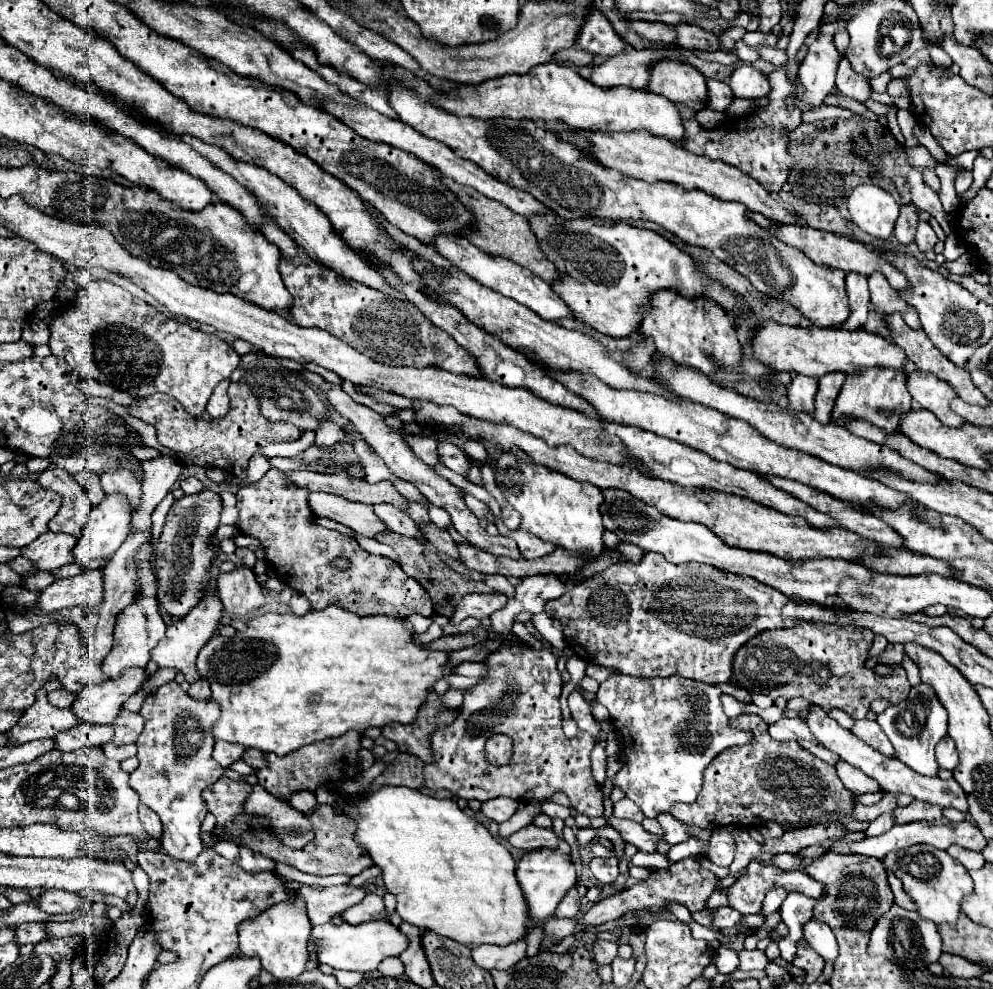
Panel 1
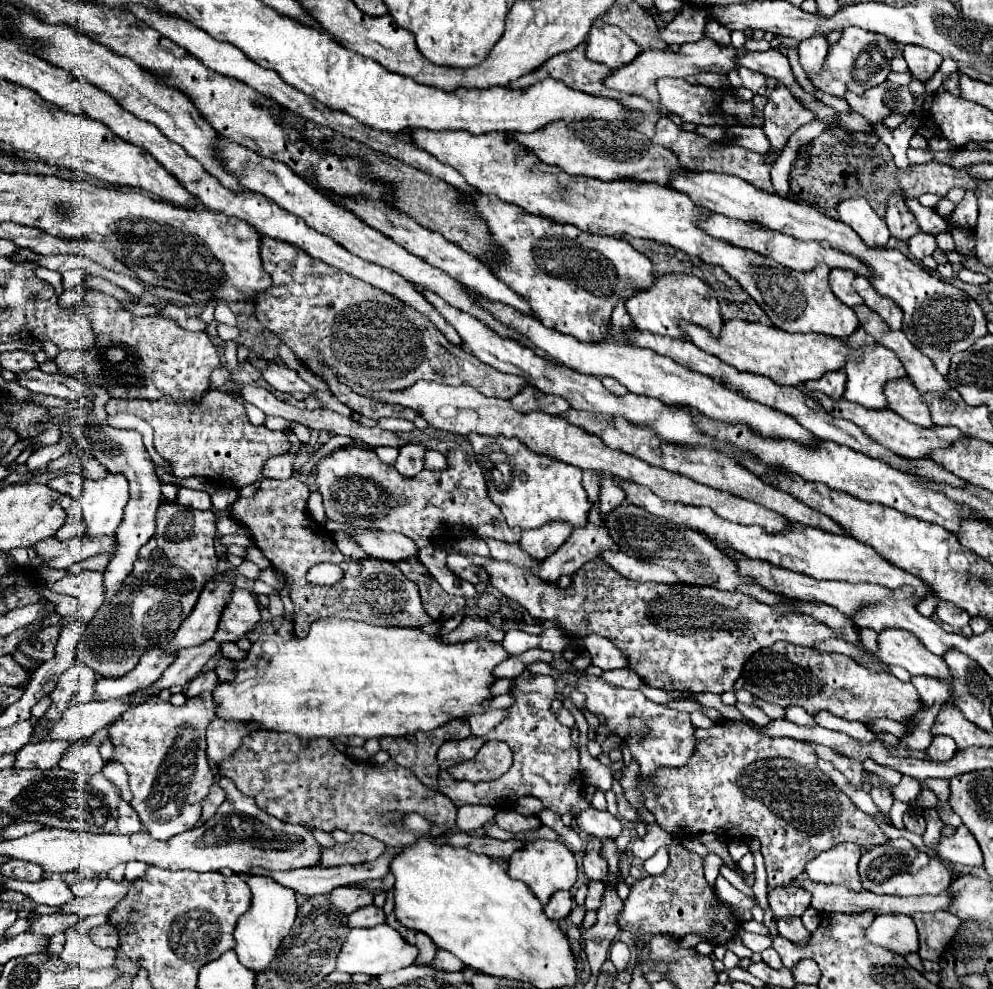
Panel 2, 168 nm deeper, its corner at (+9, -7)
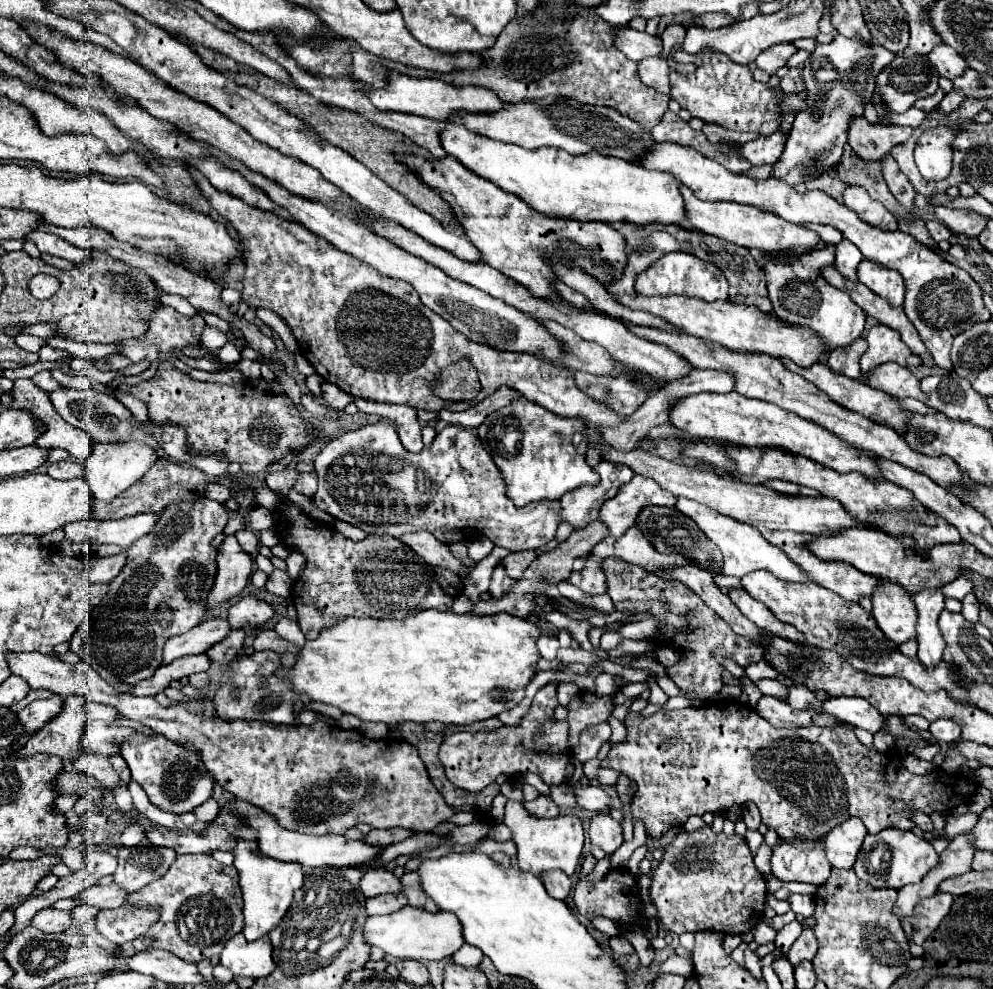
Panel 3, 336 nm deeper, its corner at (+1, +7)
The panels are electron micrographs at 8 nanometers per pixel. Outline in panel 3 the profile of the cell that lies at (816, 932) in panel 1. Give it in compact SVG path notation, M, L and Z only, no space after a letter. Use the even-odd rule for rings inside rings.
M790 895L788 903L794 913L802 917L812 917L814 913L814 897L812 895Z

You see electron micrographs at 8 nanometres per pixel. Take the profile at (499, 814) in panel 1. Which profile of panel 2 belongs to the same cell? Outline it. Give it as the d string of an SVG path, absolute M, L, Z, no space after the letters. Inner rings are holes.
M496 811L494 815L494 825L506 829L506 831L512 831L512 833L520 833L520 831L528 831L528 829L540 828L540 819L538 817L524 817L516 811Z

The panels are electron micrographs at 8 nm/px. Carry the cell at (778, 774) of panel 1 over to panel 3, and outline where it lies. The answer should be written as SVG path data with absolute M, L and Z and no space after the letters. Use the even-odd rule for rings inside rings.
M720 699L708 703L708 707L658 711L650 717L628 713L624 725L626 739L612 745L600 767L616 769L634 779L636 793L630 801L630 815L644 823L650 839L660 839L672 827L684 825L690 815L714 813L718 809L728 809L734 803L746 805L750 801L758 805L764 825L774 827L782 839L794 839L796 835L822 839L830 829L850 817L860 817L870 833L888 827L914 829L916 823L912 821L910 811L922 811L926 815L936 811L948 813L958 803L966 803L970 795L964 791L964 777L950 775L942 769L914 775L902 765L898 749L880 753L874 747L866 747L850 727L774 727L740 701ZM892 801L902 801L908 809L896 811Z

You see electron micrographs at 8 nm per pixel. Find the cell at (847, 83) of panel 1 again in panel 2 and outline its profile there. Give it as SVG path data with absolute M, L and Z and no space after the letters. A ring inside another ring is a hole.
M884 81L882 85L864 91L864 95L856 95L856 93L848 91L844 97L846 97L850 109L860 113L862 117L866 117L870 123L882 121L892 111L898 111L902 115L910 115L912 101L914 101L908 87L896 89L896 85L890 81Z

